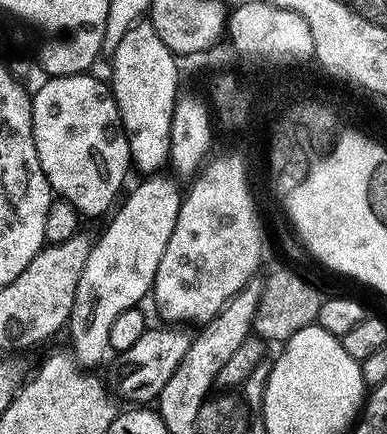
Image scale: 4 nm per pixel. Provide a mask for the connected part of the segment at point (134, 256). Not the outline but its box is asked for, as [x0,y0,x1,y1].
[67,174,184,371]

